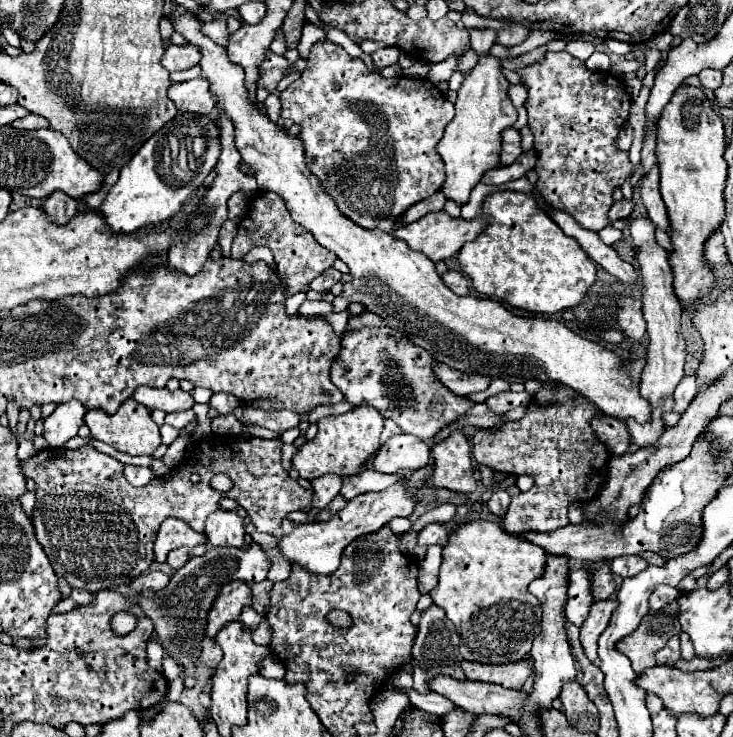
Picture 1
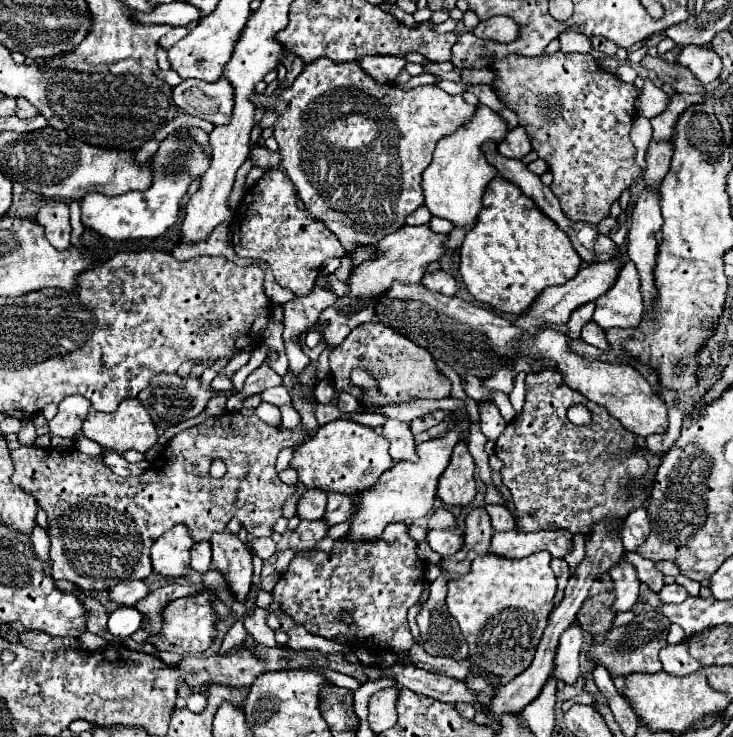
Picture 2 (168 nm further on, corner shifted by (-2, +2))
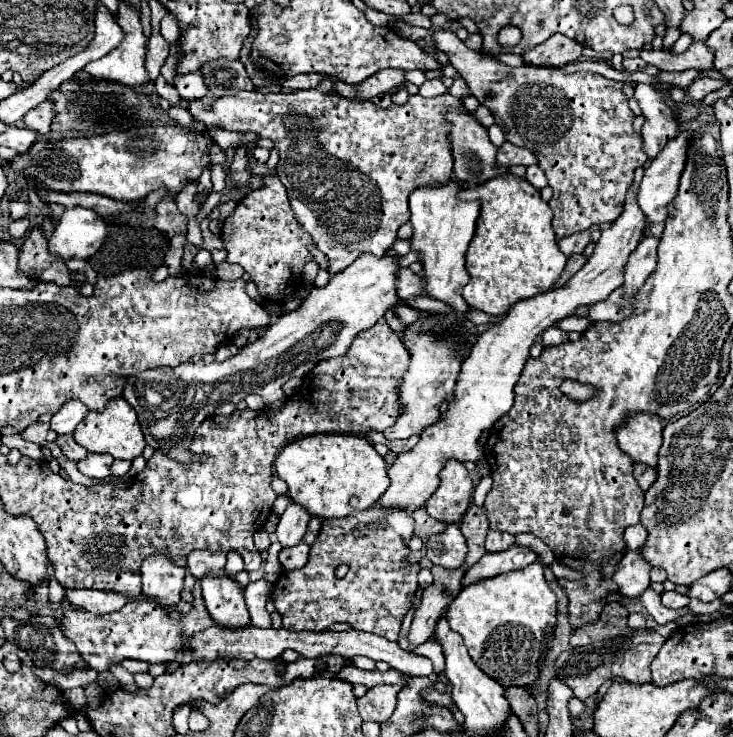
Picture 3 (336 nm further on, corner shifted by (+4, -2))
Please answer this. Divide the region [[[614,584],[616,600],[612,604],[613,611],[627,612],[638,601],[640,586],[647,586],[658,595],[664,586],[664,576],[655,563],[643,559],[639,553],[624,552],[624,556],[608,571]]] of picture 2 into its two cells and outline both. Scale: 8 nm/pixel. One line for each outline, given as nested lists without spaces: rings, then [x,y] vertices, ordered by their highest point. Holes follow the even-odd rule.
[[[624,552],[624,560],[635,567],[636,576],[639,577],[641,585],[647,586],[651,592],[658,595],[660,589],[664,586],[664,576],[657,569],[656,564],[649,559],[643,559],[636,552]]]
[[[624,556],[611,567],[608,571],[614,584],[614,592],[616,592],[616,600],[612,604],[613,611],[627,612],[638,601],[641,582],[636,576],[636,570],[624,560]]]

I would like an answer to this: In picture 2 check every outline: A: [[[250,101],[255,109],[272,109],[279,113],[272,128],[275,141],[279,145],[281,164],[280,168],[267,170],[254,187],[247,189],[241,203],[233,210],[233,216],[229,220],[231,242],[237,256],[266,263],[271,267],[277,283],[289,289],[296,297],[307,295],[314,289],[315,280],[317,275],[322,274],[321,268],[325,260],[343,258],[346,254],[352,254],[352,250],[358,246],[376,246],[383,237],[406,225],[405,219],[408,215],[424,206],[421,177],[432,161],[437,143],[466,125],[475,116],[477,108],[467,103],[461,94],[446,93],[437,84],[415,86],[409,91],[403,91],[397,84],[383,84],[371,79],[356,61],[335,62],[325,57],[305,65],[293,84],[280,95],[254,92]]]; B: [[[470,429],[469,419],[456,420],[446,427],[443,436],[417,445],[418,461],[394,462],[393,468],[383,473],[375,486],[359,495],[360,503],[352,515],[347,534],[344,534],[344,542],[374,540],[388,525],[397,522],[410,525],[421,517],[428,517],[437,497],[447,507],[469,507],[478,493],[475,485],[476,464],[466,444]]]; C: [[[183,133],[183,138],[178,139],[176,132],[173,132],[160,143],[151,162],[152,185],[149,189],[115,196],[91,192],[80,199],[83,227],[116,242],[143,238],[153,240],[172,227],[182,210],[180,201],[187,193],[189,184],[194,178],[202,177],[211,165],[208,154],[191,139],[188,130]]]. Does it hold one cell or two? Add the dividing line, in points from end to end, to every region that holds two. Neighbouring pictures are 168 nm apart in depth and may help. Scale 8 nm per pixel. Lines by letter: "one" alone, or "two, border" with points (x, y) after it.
A: two, border (281, 167), (291, 181), (299, 203), (307, 215), (324, 225), (336, 237), (346, 253)
B: two, border (466, 442), (460, 441), (452, 449), (449, 462), (438, 479), (436, 497)
C: one

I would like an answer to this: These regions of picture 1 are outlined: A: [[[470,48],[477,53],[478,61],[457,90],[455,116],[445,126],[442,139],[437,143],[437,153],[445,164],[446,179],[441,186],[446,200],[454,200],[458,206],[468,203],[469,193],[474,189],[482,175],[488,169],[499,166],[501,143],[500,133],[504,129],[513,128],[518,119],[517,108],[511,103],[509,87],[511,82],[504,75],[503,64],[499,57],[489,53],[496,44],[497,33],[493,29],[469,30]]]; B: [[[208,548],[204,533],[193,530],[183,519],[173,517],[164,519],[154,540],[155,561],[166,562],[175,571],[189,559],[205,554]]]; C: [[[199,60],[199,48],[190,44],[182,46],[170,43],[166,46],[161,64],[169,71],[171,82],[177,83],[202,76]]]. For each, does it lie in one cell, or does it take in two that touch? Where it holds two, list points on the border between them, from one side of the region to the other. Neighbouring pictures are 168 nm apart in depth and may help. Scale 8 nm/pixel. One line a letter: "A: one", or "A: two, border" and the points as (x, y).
A: one
B: two, border (206, 544), (175, 547), (167, 555), (166, 561)
C: two, border (197, 66), (194, 65), (191, 68), (170, 73)

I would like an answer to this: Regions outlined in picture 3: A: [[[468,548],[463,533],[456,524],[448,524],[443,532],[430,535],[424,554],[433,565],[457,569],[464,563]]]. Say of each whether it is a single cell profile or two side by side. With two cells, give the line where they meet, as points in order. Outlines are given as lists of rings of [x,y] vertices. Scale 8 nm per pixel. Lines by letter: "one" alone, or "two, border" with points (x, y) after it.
A: one

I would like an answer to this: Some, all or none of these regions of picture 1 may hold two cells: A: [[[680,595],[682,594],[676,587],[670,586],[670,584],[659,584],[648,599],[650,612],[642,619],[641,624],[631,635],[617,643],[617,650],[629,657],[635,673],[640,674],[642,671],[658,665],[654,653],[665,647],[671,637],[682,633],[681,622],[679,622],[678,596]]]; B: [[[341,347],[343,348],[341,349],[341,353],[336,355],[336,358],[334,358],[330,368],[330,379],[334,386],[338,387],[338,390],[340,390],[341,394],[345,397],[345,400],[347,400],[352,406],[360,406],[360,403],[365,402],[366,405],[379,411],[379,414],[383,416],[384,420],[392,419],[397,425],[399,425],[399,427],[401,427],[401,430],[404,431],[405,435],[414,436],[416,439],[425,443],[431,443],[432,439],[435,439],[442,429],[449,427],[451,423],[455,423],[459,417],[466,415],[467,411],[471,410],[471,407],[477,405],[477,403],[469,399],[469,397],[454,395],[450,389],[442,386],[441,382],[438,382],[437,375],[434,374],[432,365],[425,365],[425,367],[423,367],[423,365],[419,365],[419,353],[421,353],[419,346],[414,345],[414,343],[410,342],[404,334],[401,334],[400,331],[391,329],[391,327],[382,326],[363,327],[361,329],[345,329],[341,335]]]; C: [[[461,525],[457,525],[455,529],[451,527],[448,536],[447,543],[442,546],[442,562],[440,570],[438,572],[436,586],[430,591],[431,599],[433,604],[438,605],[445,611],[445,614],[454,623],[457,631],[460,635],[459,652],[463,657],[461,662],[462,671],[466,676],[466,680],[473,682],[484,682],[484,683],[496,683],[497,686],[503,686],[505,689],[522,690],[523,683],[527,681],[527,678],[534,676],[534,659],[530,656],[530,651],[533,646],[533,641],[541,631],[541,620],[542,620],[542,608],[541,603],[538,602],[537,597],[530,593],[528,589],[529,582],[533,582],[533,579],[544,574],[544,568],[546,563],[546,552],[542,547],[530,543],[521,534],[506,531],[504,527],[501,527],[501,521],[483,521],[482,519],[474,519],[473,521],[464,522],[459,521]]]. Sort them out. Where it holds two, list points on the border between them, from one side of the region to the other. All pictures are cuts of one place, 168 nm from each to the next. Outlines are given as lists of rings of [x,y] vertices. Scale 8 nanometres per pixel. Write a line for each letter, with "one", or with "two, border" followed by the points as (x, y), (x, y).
A: two, border (677, 599), (675, 598), (659, 609), (650, 610)
B: one
C: two, border (529, 656), (527, 655), (519, 660), (501, 664), (463, 660)

